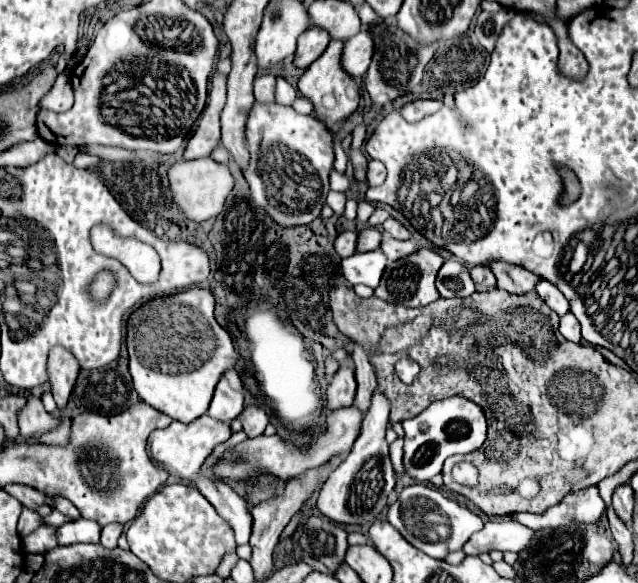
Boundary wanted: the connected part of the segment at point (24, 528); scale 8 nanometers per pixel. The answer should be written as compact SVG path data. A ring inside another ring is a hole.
M22 508L22 514L20 514L20 522L18 522L18 534L24 538L28 536L32 530L36 530L40 526L40 516L38 512L30 510L30 508Z

